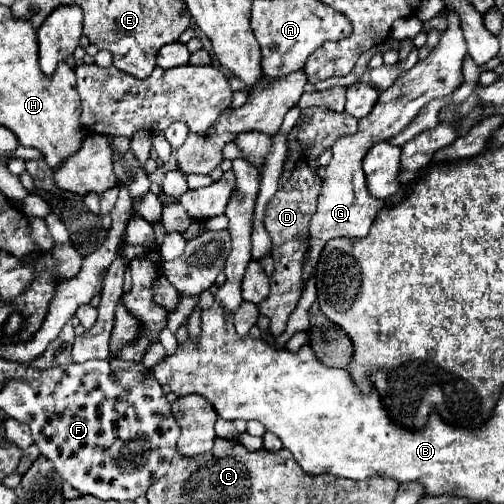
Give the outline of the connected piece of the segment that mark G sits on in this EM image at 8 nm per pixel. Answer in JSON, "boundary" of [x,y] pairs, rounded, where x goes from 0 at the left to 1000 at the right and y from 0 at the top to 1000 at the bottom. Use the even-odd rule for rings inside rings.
{"boundary":[[[889,24],[889,56],[877,67],[877,79],[869,91],[833,119],[821,135],[802,143],[770,179],[754,183],[754,194],[742,210],[742,218],[710,238],[710,262],[698,270],[671,274],[659,290],[663,313],[647,329],[647,353],[639,365],[639,381],[631,393],[631,417],[615,440],[615,492],[603,524],[603,560],[623,540],[623,528],[631,520],[631,508],[643,492],[643,484],[655,472],[667,468],[698,468],[718,472],[730,464],[734,444],[746,433],[746,421],[762,409],[762,401],[750,401],[750,393],[734,393],[734,377],[726,377],[726,353],[718,345],[718,313],[742,290],[746,282],[774,278],[778,270],[794,266],[833,222],[837,210],[849,202],[893,187],[901,175],[917,167],[917,115],[925,111],[925,83],[913,56],[913,36],[905,24]]]}

